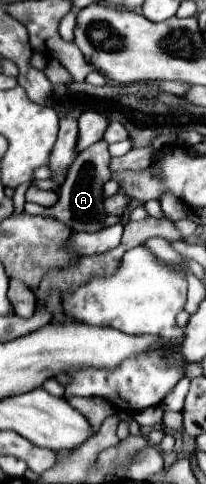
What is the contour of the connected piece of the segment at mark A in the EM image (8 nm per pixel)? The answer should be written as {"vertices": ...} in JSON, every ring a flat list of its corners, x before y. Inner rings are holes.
{"vertices":[[102,139,88,149,84,149,78,159,74,161,72,169,68,171,68,177,58,193,58,203,54,207,40,207,34,203,24,205,24,211,30,215,50,215,56,217,58,221,64,221,70,225,74,231,86,231,86,233,96,233,102,231,104,221,106,221,106,211,104,211,104,183,112,177,110,171,110,153,108,153,108,143]]}

